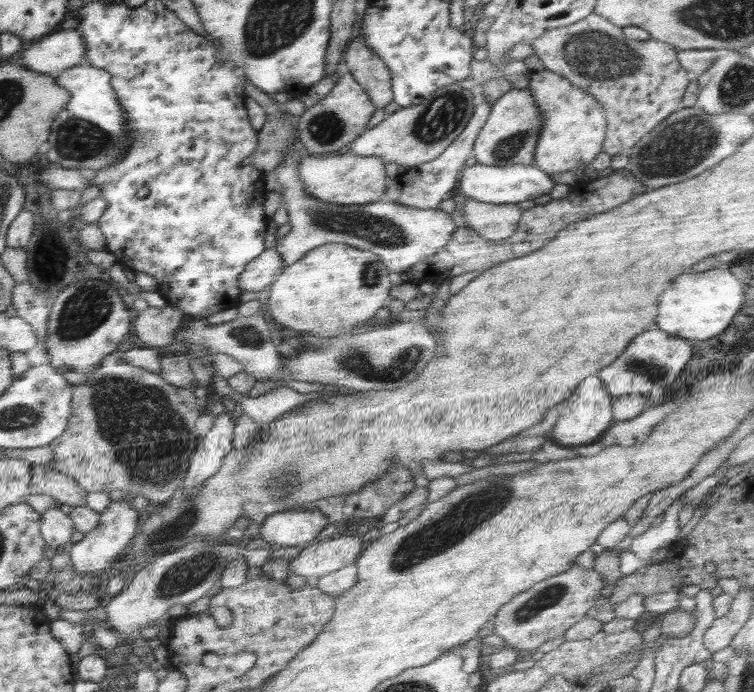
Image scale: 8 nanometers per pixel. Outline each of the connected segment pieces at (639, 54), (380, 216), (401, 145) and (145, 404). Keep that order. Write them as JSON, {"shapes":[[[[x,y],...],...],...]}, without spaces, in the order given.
{"shapes":[[[[594,12],[574,24],[545,32],[540,38],[530,42],[530,47],[544,63],[546,71],[562,76],[569,84],[587,93],[604,108],[607,124],[602,152],[612,157],[634,146],[665,118],[680,110],[687,86],[692,80],[696,82],[696,77],[691,77],[680,65],[675,46],[652,38],[643,41],[632,40],[622,32],[621,27]]],[[[298,139],[294,149],[284,153],[282,161],[274,168],[276,189],[280,190],[283,207],[288,213],[290,231],[276,239],[276,251],[282,255],[284,266],[300,260],[310,249],[324,244],[344,243],[360,250],[373,252],[390,272],[403,273],[416,262],[426,261],[450,241],[457,226],[449,214],[439,209],[410,208],[396,202],[379,200],[364,205],[329,205],[306,192],[298,177]]],[[[461,84],[443,86],[428,96],[421,104],[402,107],[383,118],[374,128],[366,129],[361,137],[349,145],[348,152],[360,156],[377,156],[384,162],[394,162],[407,168],[420,166],[435,159],[442,151],[456,141],[467,126],[475,110],[477,95]]],[[[104,357],[104,366],[85,376],[83,384],[71,384],[74,396],[70,422],[62,436],[52,441],[54,454],[46,465],[76,481],[87,492],[122,490],[130,498],[143,496],[152,507],[162,506],[178,490],[180,474],[189,467],[199,442],[195,422],[201,415],[203,400],[196,397],[193,389],[170,384],[158,373],[126,361],[114,362],[114,358]]]]}

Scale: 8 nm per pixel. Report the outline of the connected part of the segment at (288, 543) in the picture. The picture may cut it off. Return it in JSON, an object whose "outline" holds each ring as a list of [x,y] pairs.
{"outline":[[[318,509],[282,510],[267,515],[253,536],[277,548],[307,546],[328,524],[328,515]]]}

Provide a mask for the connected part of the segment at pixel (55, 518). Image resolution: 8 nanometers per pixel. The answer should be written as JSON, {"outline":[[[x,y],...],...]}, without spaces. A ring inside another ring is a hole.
{"outline":[[[52,505],[42,516],[43,537],[48,547],[54,549],[66,547],[75,530],[72,518],[66,515],[58,505]]]}

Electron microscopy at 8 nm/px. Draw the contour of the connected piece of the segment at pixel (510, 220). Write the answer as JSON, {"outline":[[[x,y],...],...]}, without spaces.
{"outline":[[[472,198],[466,200],[462,210],[468,227],[480,238],[494,242],[512,236],[523,213],[517,204],[489,204]]]}

